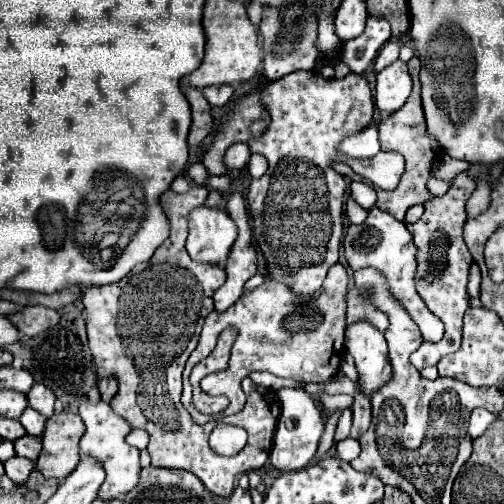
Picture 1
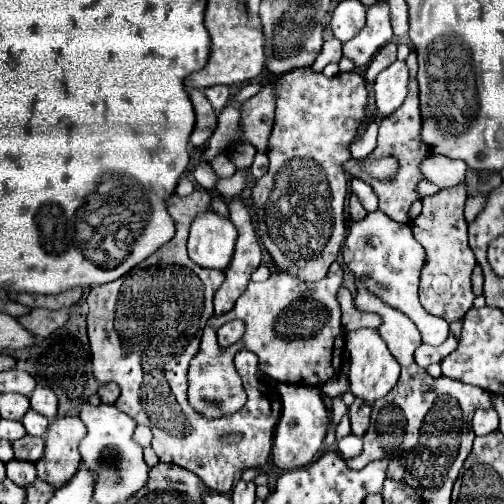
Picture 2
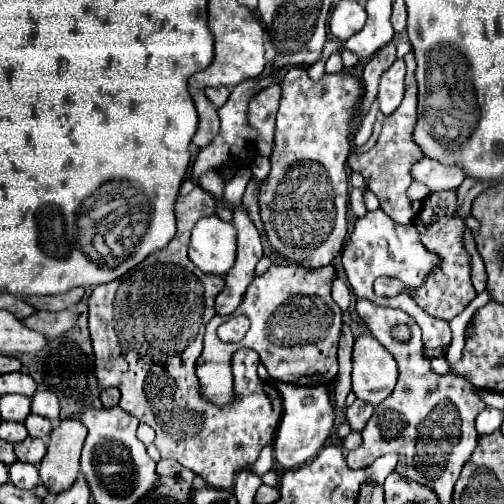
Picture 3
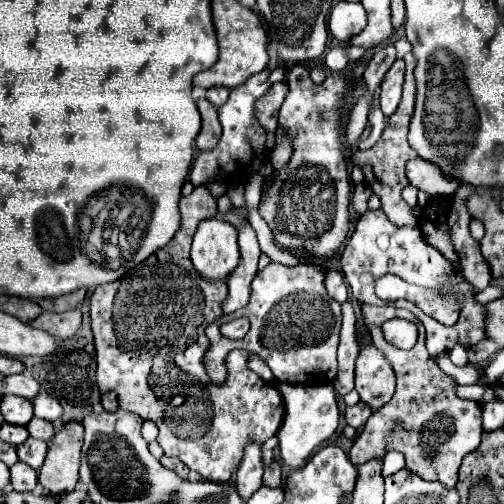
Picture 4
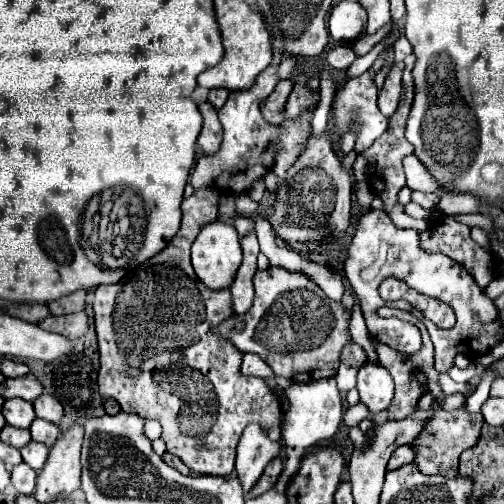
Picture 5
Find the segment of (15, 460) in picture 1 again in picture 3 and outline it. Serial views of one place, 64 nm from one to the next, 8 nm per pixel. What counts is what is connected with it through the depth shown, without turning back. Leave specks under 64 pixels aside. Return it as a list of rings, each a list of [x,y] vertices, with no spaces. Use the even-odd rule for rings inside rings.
[[[14,462],[8,466],[8,472],[10,472],[10,482],[22,490],[32,490],[40,480],[38,468],[32,464]]]

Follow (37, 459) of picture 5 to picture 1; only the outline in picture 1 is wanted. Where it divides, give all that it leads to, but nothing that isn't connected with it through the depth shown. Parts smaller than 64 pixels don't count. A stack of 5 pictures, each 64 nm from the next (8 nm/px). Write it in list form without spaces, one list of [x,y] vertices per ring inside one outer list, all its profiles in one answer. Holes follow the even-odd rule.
[[[26,434],[26,436],[22,436],[20,440],[16,440],[14,446],[16,446],[16,454],[18,454],[18,456],[36,460],[38,454],[40,454],[40,450],[42,450],[42,440],[40,440],[38,436]]]

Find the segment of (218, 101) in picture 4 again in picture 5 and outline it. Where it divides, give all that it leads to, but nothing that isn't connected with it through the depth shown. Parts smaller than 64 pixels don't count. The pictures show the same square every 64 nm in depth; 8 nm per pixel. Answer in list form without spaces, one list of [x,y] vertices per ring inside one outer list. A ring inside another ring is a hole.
[[[214,88],[214,90],[208,92],[208,100],[210,100],[210,104],[212,104],[214,108],[220,108],[220,106],[226,102],[228,94],[230,94],[230,92],[228,92],[226,88]]]

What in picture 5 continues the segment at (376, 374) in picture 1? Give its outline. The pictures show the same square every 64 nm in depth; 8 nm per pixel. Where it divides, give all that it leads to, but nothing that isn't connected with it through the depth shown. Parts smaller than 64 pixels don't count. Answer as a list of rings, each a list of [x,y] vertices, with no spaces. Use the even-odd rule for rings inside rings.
[[[368,360],[360,366],[356,380],[358,380],[356,388],[360,392],[360,400],[370,408],[372,414],[388,408],[394,396],[394,380],[384,366]]]

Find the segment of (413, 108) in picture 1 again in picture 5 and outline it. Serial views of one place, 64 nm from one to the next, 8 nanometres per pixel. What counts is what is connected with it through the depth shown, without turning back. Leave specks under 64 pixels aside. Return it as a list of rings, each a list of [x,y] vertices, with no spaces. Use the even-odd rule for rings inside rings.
[[[414,54],[406,56],[404,58],[404,78],[402,78],[402,100],[400,100],[400,106],[398,110],[394,112],[394,116],[390,118],[388,122],[388,130],[368,148],[362,152],[362,156],[366,158],[368,162],[368,182],[370,186],[374,188],[374,192],[382,198],[384,202],[384,212],[390,216],[390,220],[398,226],[398,228],[414,228],[418,232],[424,232],[428,230],[428,222],[426,220],[414,220],[410,218],[406,212],[404,212],[404,206],[398,202],[398,192],[406,186],[406,176],[404,176],[404,168],[402,168],[402,160],[408,156],[408,154],[414,154],[414,148],[412,144],[408,144],[408,140],[404,138],[404,128],[406,128],[406,120],[408,120],[408,114],[410,114],[410,106],[412,106],[412,100],[414,100],[414,84],[412,84],[412,66],[414,66]]]

